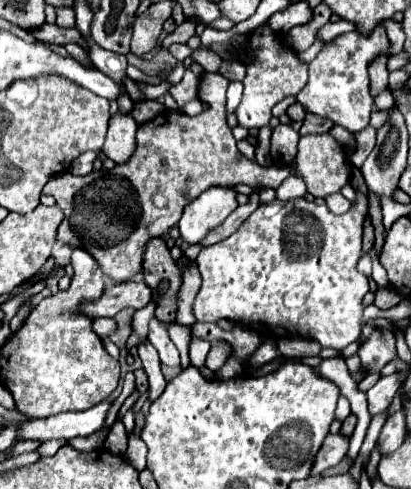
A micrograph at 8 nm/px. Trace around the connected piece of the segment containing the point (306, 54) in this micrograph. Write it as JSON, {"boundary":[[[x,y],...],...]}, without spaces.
{"boundary":[[[316,36],[313,45],[309,49],[298,53],[298,55],[300,59],[304,61],[304,63],[309,64],[310,61],[312,61],[316,57],[316,55],[320,52],[323,45],[324,43]]]}

